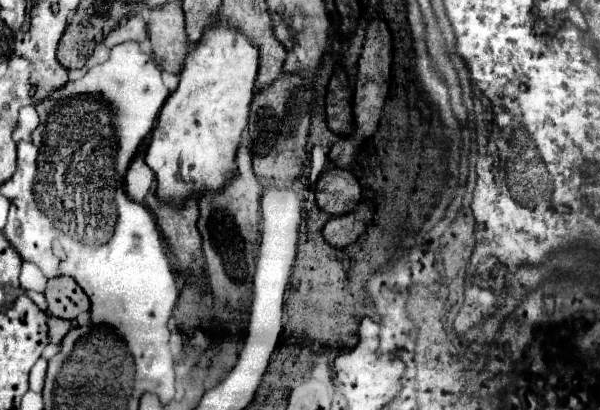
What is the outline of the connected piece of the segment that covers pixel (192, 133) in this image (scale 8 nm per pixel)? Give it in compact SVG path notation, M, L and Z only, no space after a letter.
M216 16L212 28L208 26L204 38L188 52L180 84L162 106L146 150L146 164L156 174L160 198L182 202L202 190L222 190L236 168L234 156L248 124L256 74L258 48L246 34Z

